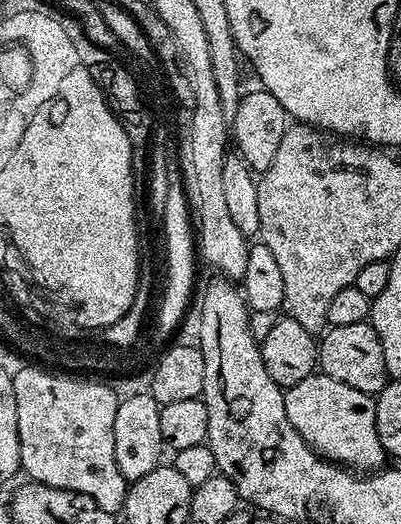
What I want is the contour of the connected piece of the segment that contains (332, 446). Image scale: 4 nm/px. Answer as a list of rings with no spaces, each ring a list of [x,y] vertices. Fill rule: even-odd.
[[[313,374],[283,394],[285,414],[301,434],[303,441],[322,456],[340,466],[370,474],[384,467],[385,453],[381,438],[377,438],[375,396],[370,392],[353,390],[345,382],[337,382],[322,374]]]

